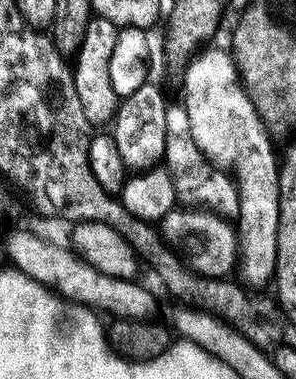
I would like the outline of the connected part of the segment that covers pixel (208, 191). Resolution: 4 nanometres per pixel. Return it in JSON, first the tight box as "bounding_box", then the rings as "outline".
{"bounding_box":[164,101,238,216],"outline":[[[171,101],[168,112],[168,140],[164,155],[165,167],[174,184],[174,197],[183,207],[201,208],[223,216],[238,213],[238,186],[223,167],[215,164],[192,140],[192,124],[188,124],[188,112],[181,101]]]}

